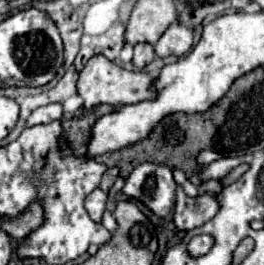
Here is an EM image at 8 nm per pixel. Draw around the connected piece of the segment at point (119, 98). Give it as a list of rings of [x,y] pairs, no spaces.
[[[92,56],[88,64],[84,66],[80,80],[78,80],[78,94],[84,98],[84,108],[94,108],[100,104],[112,104],[112,106],[126,106],[126,104],[138,104],[150,98],[156,98],[154,90],[154,78],[146,72],[130,72],[114,62],[110,62],[104,56]]]

